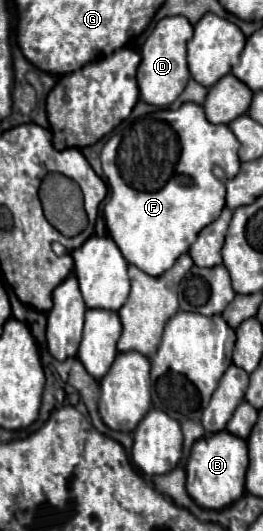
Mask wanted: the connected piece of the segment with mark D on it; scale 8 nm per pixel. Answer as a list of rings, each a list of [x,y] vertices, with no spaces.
[[[166,17],[160,19],[146,39],[142,47],[142,63],[138,67],[138,87],[140,87],[140,99],[152,105],[170,105],[176,101],[176,97],[184,91],[190,71],[186,63],[186,43],[192,37],[192,25],[188,19],[178,17]]]

